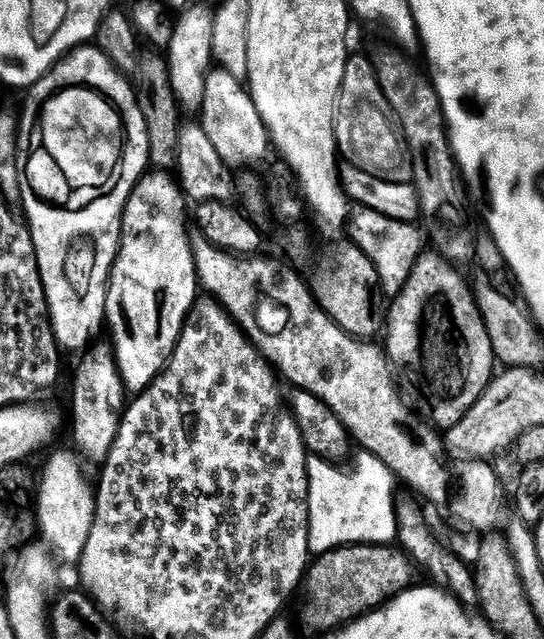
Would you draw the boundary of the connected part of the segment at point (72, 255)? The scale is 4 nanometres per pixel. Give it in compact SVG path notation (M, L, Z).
M83 45L74 48L69 55L58 60L54 64L52 70L33 87L29 88L26 99L25 108L20 115L20 126L16 131L16 155L19 160L28 157L28 131L32 127L34 115L38 105L46 99L52 97L58 89L68 89L68 91L80 91L82 89L82 81L84 81L84 89L96 89L90 93L102 93L104 89L118 99L118 103L122 103L122 107L128 107L128 121L132 121L132 125L128 125L128 133L130 133L130 145L128 145L128 153L124 159L124 177L122 183L118 185L112 183L106 187L104 193L96 195L86 207L76 207L76 205L42 205L42 203L70 203L72 201L72 187L33 187L23 182L20 187L20 204L26 210L30 236L34 242L36 249L36 257L38 258L38 268L40 269L40 277L44 285L44 293L46 300L50 306L50 324L54 327L54 336L58 342L59 348L75 353L81 352L89 346L91 340L95 338L94 331L101 325L103 326L106 318L106 288L110 282L110 270L114 267L114 259L118 255L118 242L122 239L122 210L126 208L128 201L128 185L132 185L132 181L138 181L142 178L140 169L148 169L150 167L150 154L148 153L148 125L144 125L144 115L140 113L140 105L134 96L134 89L131 80L127 78L123 72L119 71L115 65L108 65L110 58L97 46Z

